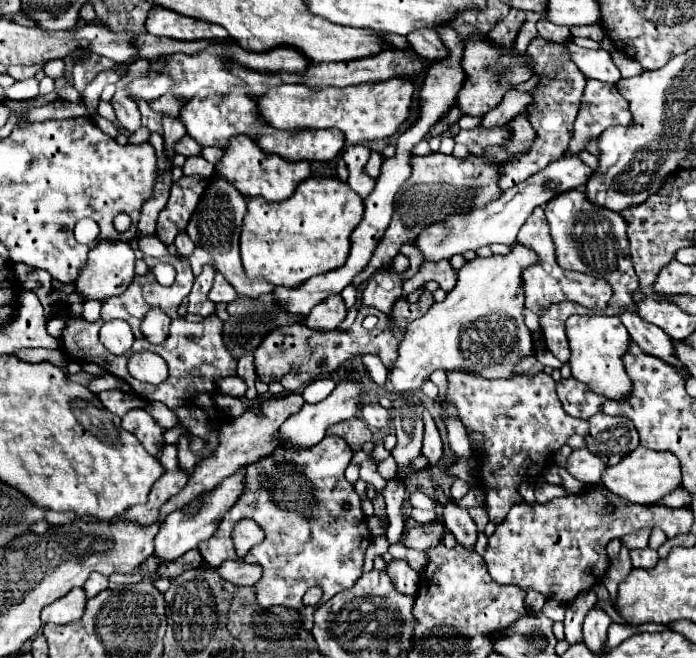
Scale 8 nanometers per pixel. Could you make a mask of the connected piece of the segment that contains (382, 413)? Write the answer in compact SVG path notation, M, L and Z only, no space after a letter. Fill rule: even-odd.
M362 403L362 419L366 421L368 427L384 429L390 421L390 413L378 403Z

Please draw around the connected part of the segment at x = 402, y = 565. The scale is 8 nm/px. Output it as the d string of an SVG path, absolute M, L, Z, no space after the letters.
M394 559L390 565L388 565L388 575L396 587L398 593L404 593L404 595L414 595L418 591L418 573L406 563L406 561L400 561L400 559Z

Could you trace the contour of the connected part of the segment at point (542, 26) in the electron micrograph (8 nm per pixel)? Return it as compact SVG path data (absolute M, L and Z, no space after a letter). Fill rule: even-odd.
M540 19L538 21L538 35L546 41L552 41L552 43L566 43L570 39L570 29L562 27L562 25L554 25L546 19Z

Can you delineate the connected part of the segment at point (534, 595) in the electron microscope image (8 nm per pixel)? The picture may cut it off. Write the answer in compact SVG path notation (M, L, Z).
M530 590L526 593L525 605L528 610L539 613L546 601L546 598L533 590Z

